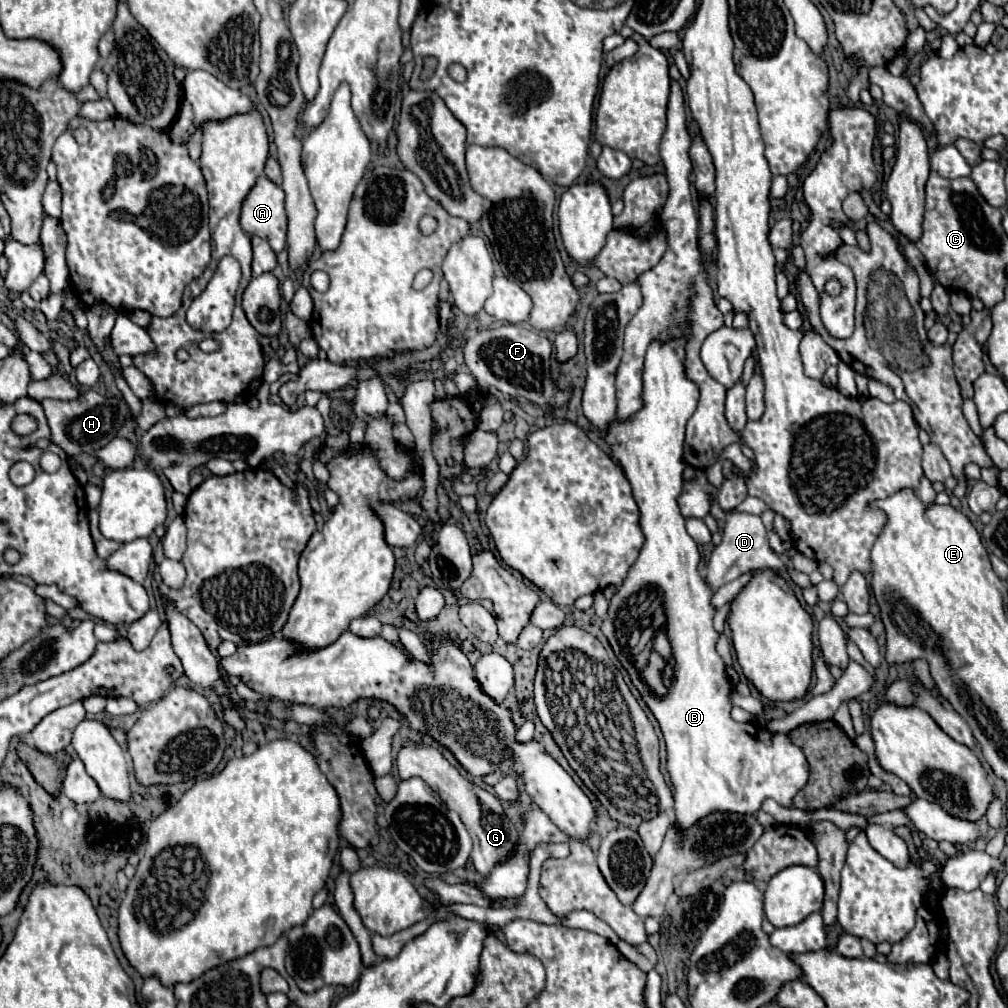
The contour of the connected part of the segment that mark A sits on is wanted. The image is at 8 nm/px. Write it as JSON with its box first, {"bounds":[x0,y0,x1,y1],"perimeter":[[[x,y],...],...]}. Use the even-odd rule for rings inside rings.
{"bounds":[240,175,286,253],"perimeter":[[[264,175],[258,177],[256,185],[242,201],[240,225],[248,235],[266,239],[276,253],[282,251],[286,247],[286,211],[280,185]]]}

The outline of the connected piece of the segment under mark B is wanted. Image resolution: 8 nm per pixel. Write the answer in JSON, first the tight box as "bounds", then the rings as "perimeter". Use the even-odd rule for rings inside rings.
{"bounds":[602,337,810,829],"perimeter":[[[686,337],[668,341],[654,339],[650,343],[642,377],[642,409],[628,419],[614,419],[602,437],[612,459],[618,461],[626,479],[630,481],[634,499],[640,507],[644,545],[630,573],[644,573],[646,579],[658,581],[656,585],[624,583],[610,601],[602,631],[664,733],[668,749],[668,773],[674,785],[676,825],[680,829],[694,825],[712,811],[756,813],[766,797],[772,797],[782,807],[792,807],[792,799],[806,785],[810,775],[806,755],[790,741],[788,733],[776,733],[770,729],[768,733],[762,733],[758,727],[736,723],[730,717],[732,685],[726,679],[724,661],[714,649],[718,639],[718,633],[712,627],[714,609],[710,605],[714,591],[698,573],[698,545],[686,533],[684,517],[678,509],[678,497],[684,483],[682,473],[686,469],[682,459],[686,421],[692,417],[700,395],[698,385],[686,377],[684,345]],[[646,589],[658,589],[662,593],[666,635],[672,645],[674,677],[668,693],[662,697],[656,697],[640,679],[638,669],[628,659],[626,649],[618,643],[614,627],[620,607],[630,597]]]}

